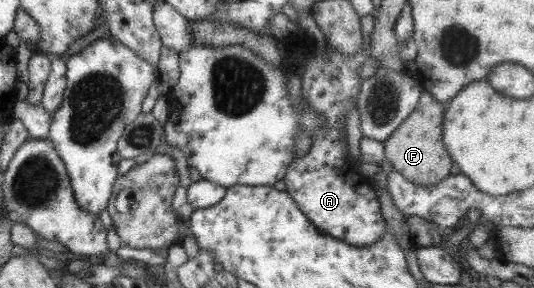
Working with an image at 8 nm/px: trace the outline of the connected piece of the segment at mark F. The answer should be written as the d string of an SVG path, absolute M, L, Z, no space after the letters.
M423 91L409 116L382 142L384 160L405 180L413 185L437 184L451 172L451 157L442 143L441 121L446 103L440 103L432 94Z

